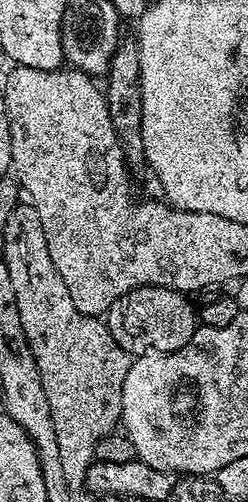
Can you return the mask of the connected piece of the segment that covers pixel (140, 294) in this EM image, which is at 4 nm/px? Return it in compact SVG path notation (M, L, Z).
M144 284L112 303L106 313L106 323L110 334L114 334L114 342L133 358L154 352L173 352L186 346L198 327L197 309L193 301L188 300L191 299L183 292Z

